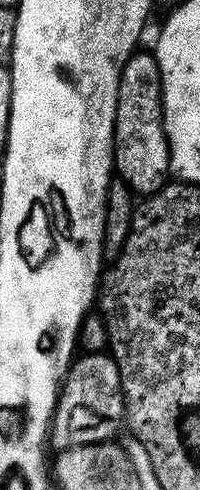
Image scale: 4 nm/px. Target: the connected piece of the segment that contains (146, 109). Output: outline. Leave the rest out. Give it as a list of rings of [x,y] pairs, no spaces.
[[[135,51],[121,65],[114,120],[113,172],[138,195],[158,192],[170,173],[170,144],[162,122],[162,80],[153,52]]]

